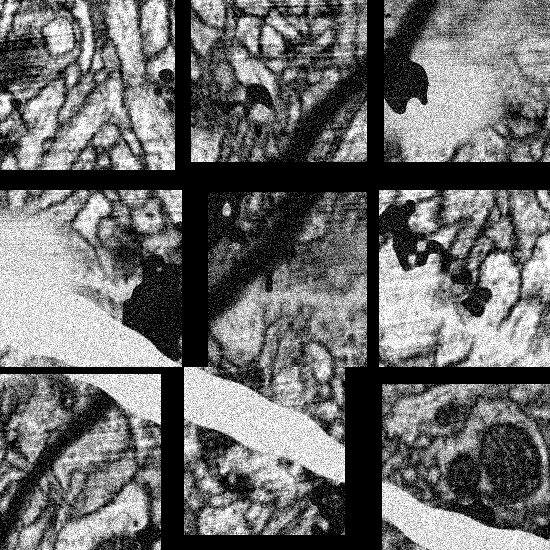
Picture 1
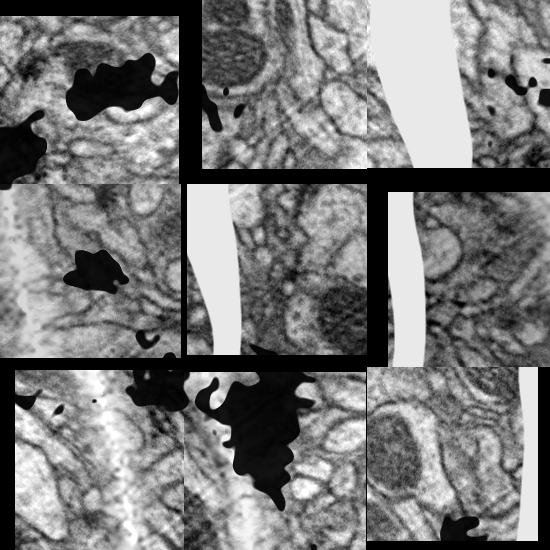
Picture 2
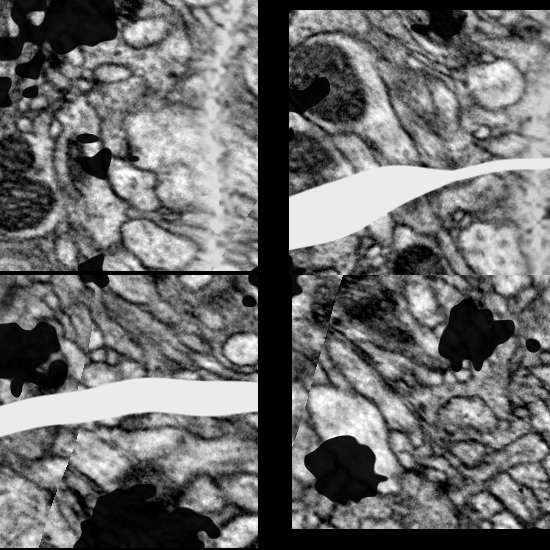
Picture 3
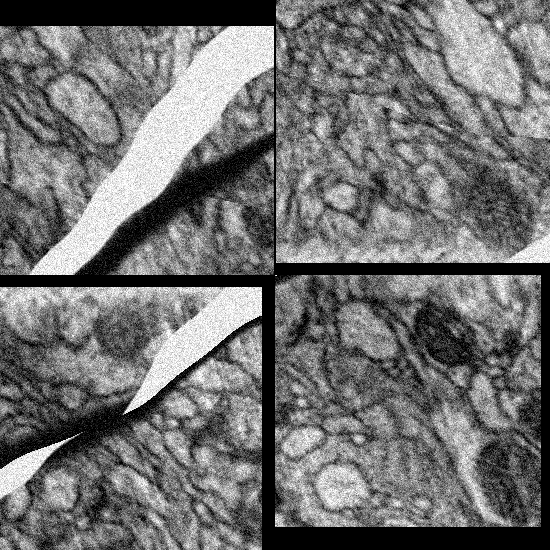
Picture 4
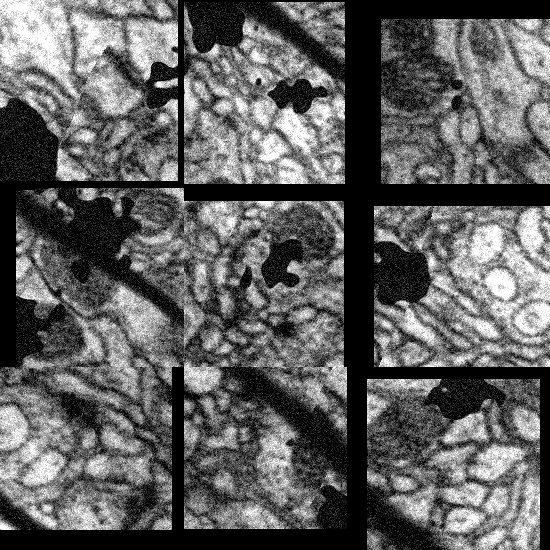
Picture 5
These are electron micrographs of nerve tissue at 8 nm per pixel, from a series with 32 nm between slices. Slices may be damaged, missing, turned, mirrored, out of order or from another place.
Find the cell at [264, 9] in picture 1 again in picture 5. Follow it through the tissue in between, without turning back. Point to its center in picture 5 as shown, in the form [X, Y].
[497, 503]

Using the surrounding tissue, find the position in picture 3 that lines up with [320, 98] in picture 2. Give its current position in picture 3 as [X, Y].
[120, 236]

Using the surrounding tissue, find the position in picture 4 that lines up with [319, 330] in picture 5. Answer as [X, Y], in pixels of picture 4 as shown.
[136, 265]

